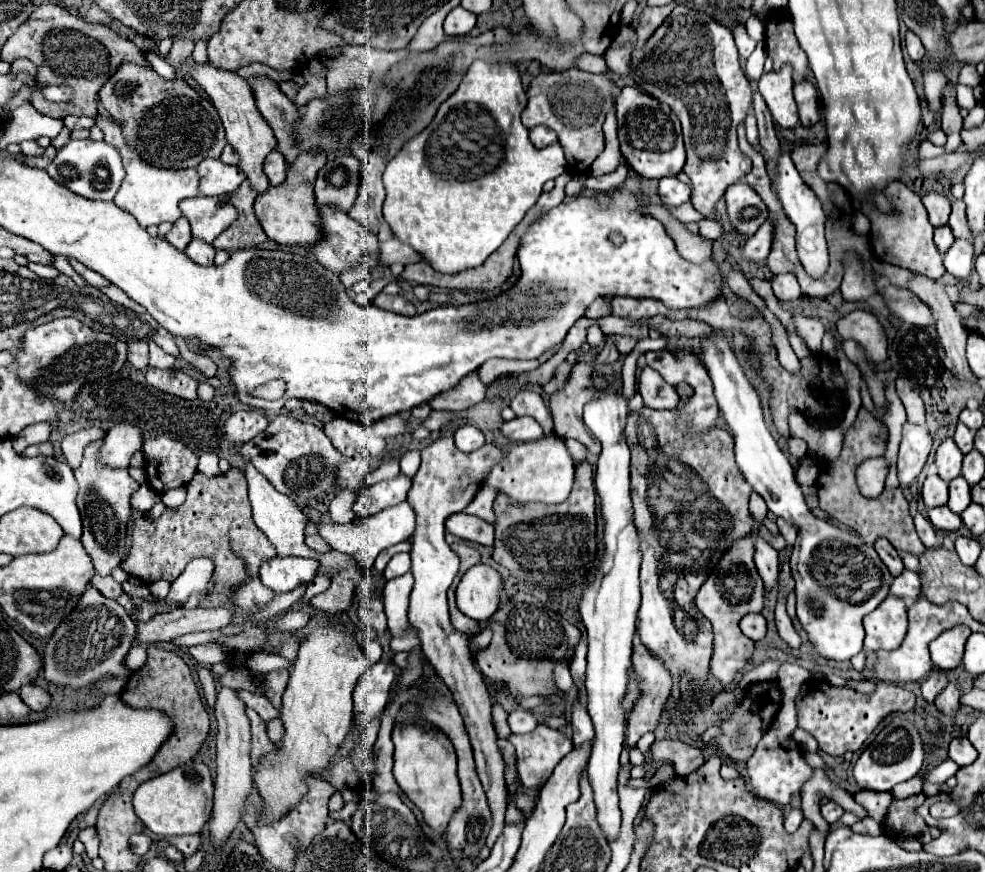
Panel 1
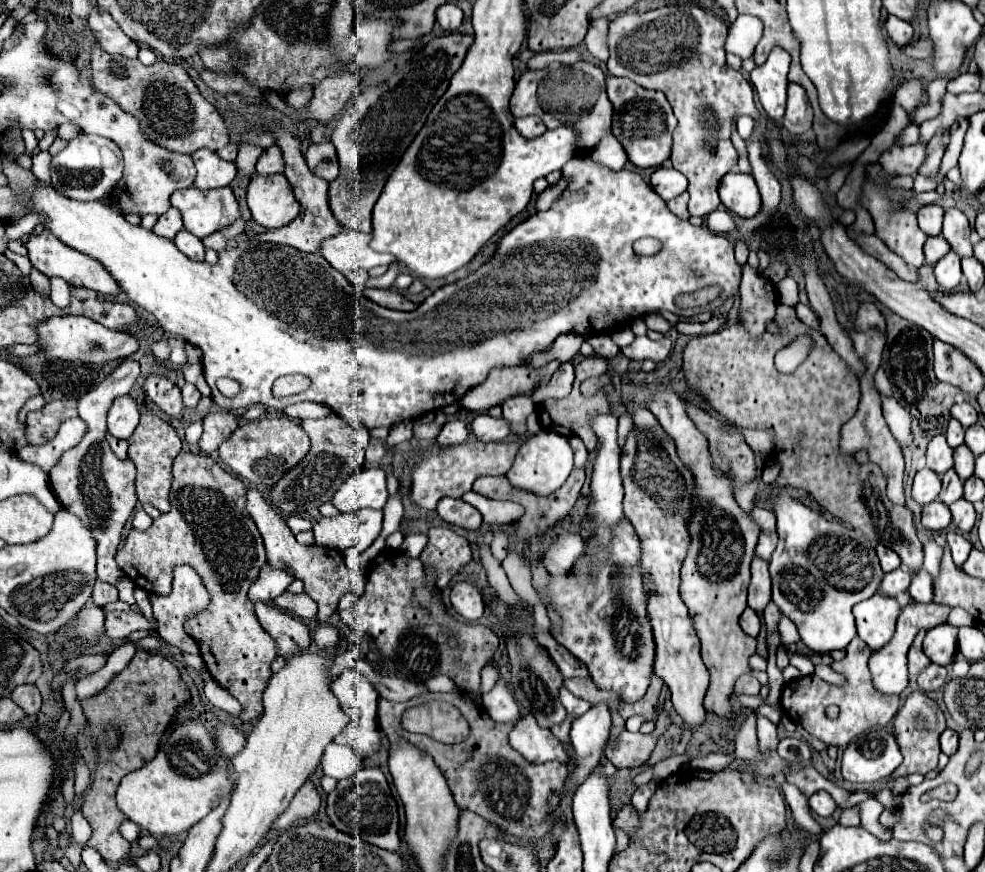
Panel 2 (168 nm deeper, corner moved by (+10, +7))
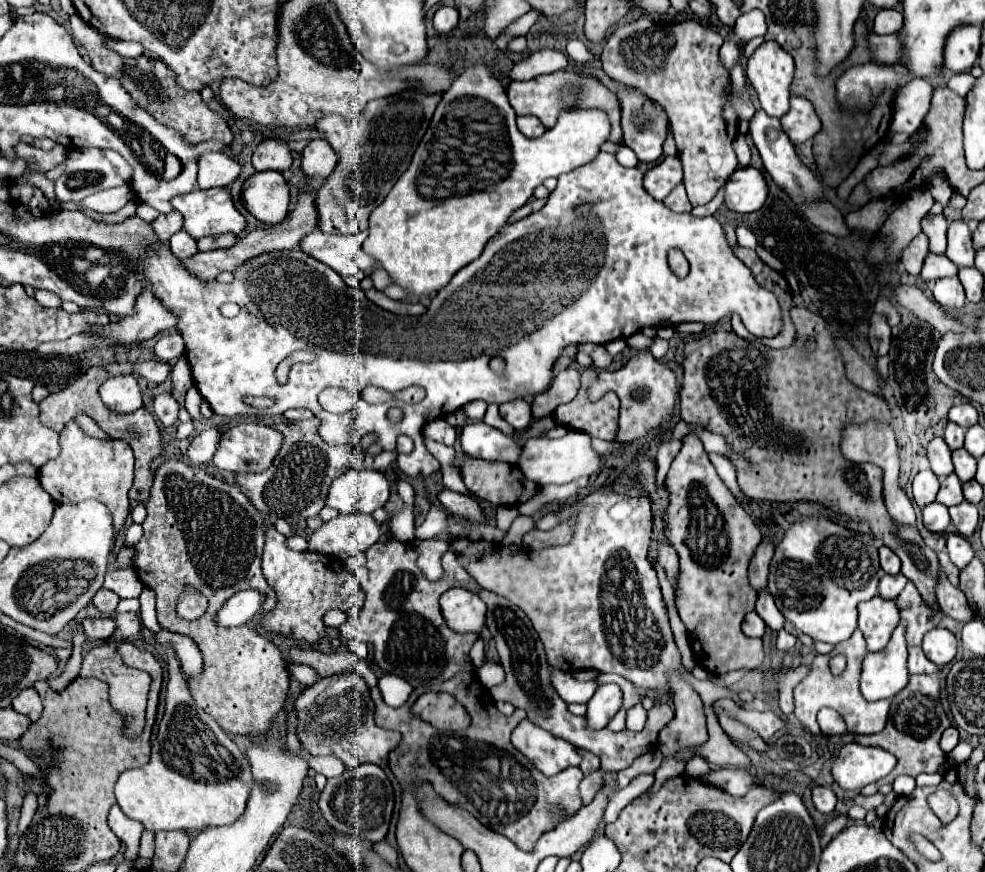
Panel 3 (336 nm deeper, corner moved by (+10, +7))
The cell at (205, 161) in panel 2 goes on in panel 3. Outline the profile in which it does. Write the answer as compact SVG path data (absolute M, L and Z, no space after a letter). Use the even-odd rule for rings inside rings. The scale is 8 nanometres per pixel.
M209 151L199 157L197 185L199 189L227 187L239 177L239 173L241 173L241 167L233 157L221 151Z

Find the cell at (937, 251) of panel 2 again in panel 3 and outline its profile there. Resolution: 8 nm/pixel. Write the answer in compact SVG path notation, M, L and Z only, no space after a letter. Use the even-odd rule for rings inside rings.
M929 253L925 257L925 263L923 263L923 271L921 271L921 277L929 283L933 279L939 279L939 277L947 277L947 275L955 275L957 273L957 265L947 257L947 255L937 255L937 253Z

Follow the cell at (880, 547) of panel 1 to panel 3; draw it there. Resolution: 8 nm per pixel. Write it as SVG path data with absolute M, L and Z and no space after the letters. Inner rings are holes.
M881 547L879 549L879 557L881 557L881 567L883 567L885 573L889 573L889 575L897 575L899 573L901 563L899 563L897 555L889 547Z

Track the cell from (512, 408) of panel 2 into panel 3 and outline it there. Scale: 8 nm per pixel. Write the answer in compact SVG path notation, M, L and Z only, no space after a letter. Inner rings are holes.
M525 399L507 401L501 405L501 417L515 429L523 431L531 423L531 405Z

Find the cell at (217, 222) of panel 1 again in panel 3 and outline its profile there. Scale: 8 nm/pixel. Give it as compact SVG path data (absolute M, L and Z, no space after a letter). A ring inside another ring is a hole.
M213 187L213 189L207 189L207 191L195 189L191 193L173 197L171 205L173 205L175 211L179 211L183 215L183 219L185 219L183 229L193 239L201 239L201 237L207 237L207 235L219 235L219 233L227 233L227 231L233 231L235 235L239 235L247 225L245 217L235 209L235 205L231 201L231 193L229 193L227 187Z

